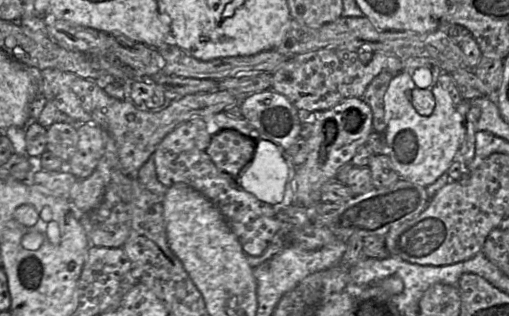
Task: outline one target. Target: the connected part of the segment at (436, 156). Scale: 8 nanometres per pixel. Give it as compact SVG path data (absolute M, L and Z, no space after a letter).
M400 71L392 78L385 92L385 154L391 159L400 177L427 187L447 173L459 151L463 139L462 117L450 93L438 82L432 88L434 111L428 116L420 115L410 99L411 90L415 86L411 75Z

